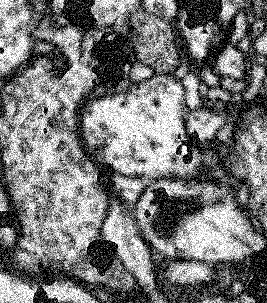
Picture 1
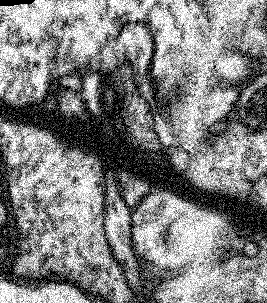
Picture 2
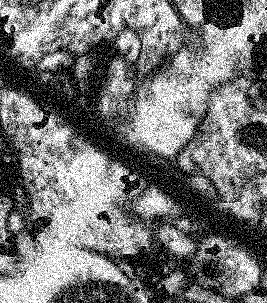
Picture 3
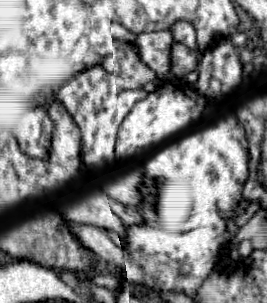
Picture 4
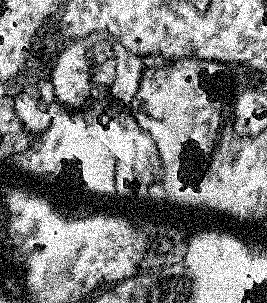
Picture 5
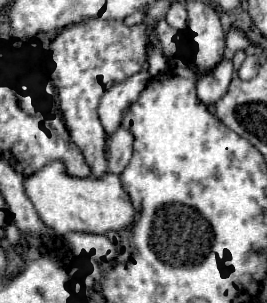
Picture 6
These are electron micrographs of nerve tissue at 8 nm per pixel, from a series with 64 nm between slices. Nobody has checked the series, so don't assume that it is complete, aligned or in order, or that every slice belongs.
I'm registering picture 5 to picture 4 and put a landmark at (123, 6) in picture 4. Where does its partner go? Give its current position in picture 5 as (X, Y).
(162, 37)

